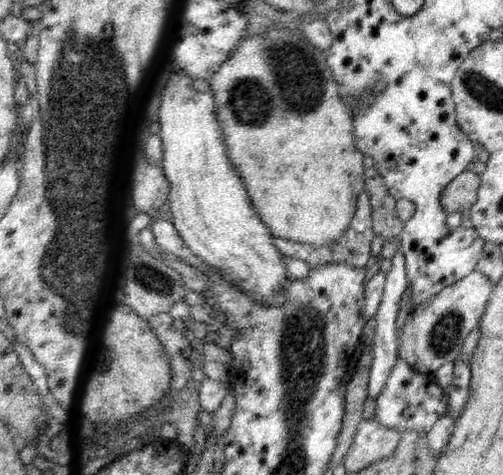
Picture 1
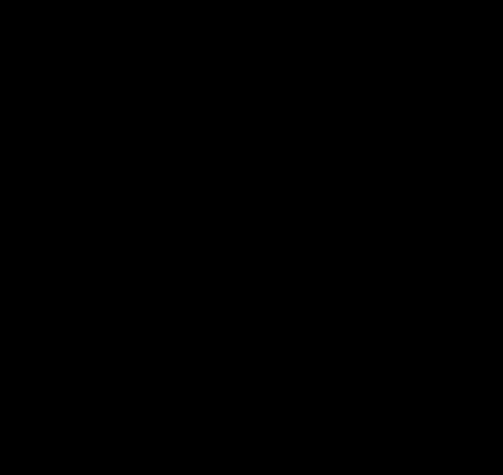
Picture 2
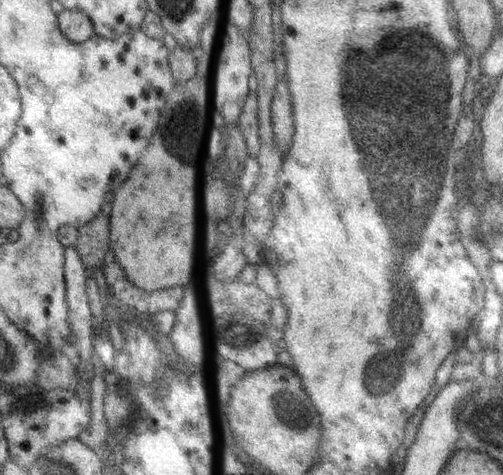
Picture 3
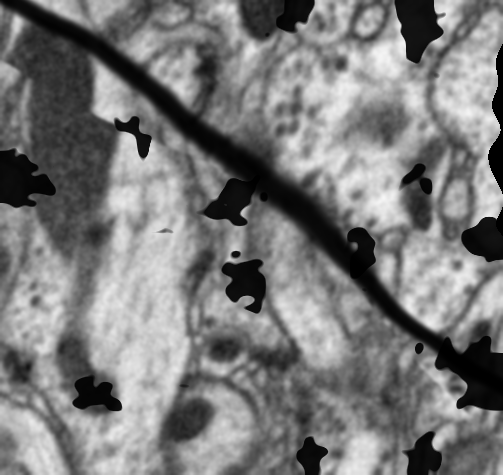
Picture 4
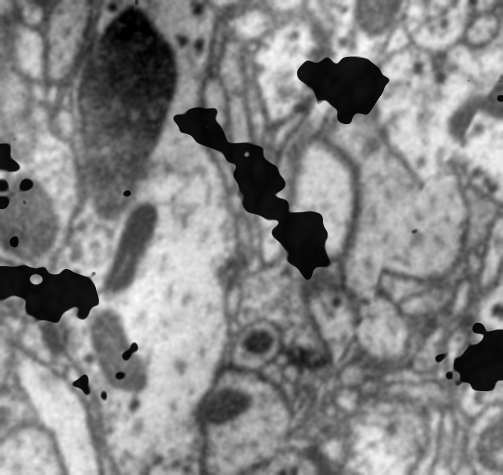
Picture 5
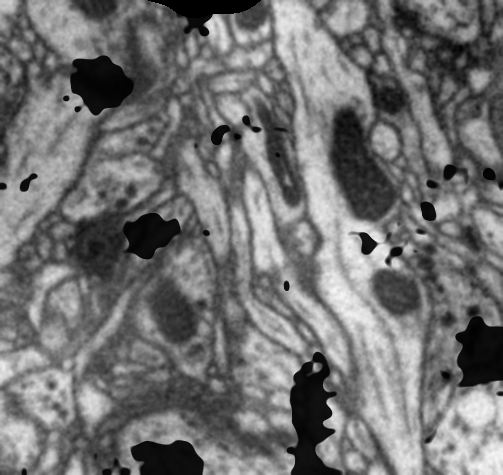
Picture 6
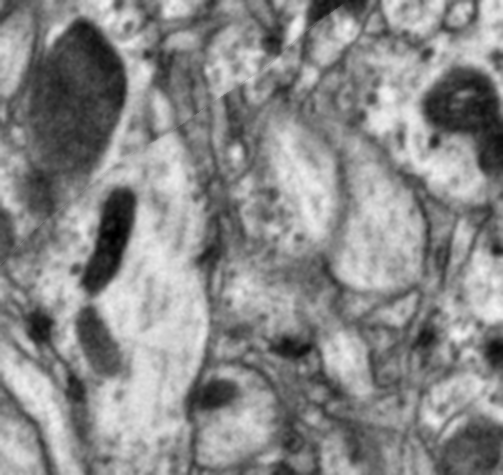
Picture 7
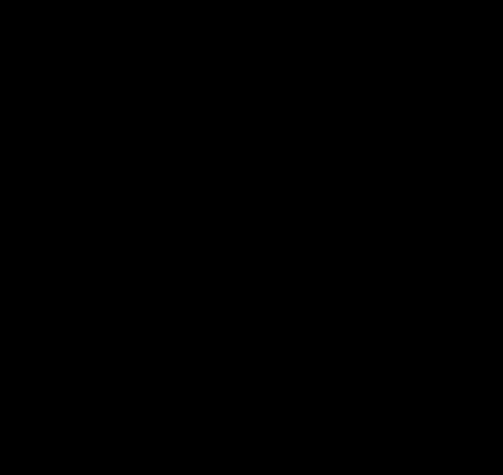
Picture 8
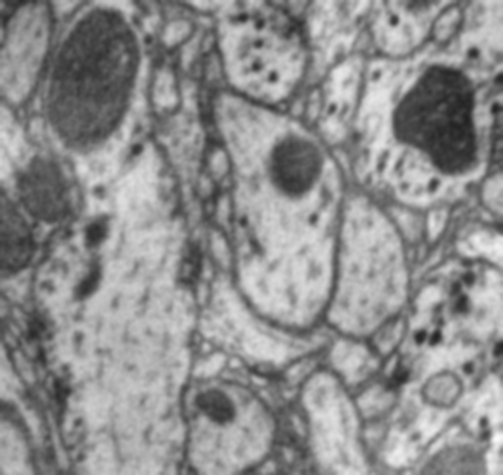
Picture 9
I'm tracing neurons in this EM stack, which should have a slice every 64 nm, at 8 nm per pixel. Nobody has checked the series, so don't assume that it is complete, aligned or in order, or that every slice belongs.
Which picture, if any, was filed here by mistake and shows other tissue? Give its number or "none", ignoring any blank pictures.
6

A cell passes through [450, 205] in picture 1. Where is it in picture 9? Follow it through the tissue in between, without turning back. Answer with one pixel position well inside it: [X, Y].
[497, 195]

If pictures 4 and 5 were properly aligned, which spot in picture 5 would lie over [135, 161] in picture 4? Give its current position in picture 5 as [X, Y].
[181, 153]

